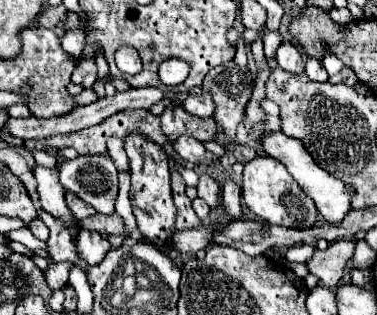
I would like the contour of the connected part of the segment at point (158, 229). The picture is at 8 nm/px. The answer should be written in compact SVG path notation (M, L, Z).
M137 130L127 134L123 142L131 164L131 204L133 214L137 218L137 226L151 244L155 244L157 248L165 248L175 224L175 206L171 196L171 172L167 152L157 142L153 142L151 138L147 138Z

